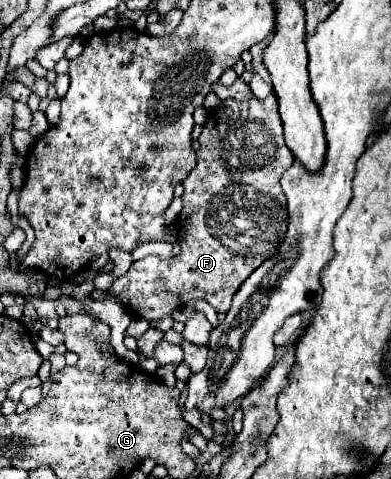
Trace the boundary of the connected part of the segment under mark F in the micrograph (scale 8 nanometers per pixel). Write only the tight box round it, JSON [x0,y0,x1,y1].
[111,94,293,320]

